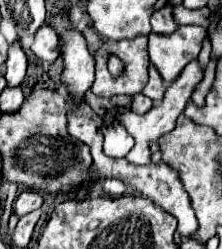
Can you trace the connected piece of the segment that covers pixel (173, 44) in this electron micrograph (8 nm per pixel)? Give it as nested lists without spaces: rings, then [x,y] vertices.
[[[182,25],[174,35],[160,37],[160,35],[148,35],[150,37],[150,63],[158,69],[162,79],[166,83],[172,83],[178,79],[182,69],[198,57],[202,49],[202,41],[206,37],[206,29],[196,25]]]

